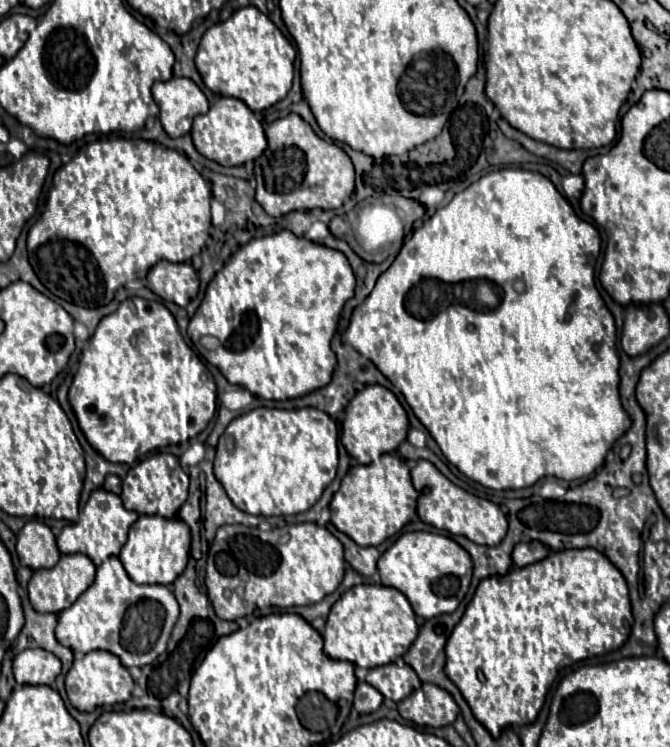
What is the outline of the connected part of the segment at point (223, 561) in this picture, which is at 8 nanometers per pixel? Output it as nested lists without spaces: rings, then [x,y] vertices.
[[[316,523],[260,531],[258,527],[222,525],[208,553],[208,599],[220,619],[236,621],[256,609],[314,605],[334,593],[344,577],[342,543]]]

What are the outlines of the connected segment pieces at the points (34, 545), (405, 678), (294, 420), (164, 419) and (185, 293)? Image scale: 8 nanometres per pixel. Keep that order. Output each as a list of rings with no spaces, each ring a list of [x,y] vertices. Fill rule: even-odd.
[[[28,521],[16,543],[16,553],[20,559],[20,565],[36,571],[36,569],[50,569],[58,563],[60,551],[56,547],[56,539],[48,525],[40,521]]]
[[[402,659],[370,669],[366,675],[366,681],[394,703],[406,699],[412,691],[422,687],[418,675]]]
[[[258,407],[236,419],[224,429],[214,459],[214,475],[224,487],[230,501],[250,515],[296,515],[308,511],[322,495],[322,491],[334,481],[338,467],[339,426],[324,411],[306,409],[268,409]],[[226,437],[232,437],[232,447],[226,445]]]
[[[140,297],[122,301],[112,315],[100,321],[82,351],[80,367],[70,385],[68,399],[88,443],[104,459],[127,465],[141,461],[154,449],[196,437],[206,429],[216,413],[216,385],[212,373],[184,343],[172,313],[162,303]]]
[[[160,261],[148,271],[148,289],[164,301],[186,307],[198,295],[200,279],[190,263]]]

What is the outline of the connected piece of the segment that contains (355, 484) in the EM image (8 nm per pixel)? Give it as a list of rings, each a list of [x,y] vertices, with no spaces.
[[[386,453],[378,461],[356,465],[346,473],[340,489],[330,501],[332,523],[360,547],[380,545],[388,537],[400,533],[400,529],[414,517],[416,499],[418,491],[412,487],[408,465],[398,455]]]

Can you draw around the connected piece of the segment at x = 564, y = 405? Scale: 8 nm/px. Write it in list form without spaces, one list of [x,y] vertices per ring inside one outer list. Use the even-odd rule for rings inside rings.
[[[514,167],[490,171],[468,189],[454,195],[446,207],[438,209],[420,228],[414,230],[410,239],[406,239],[394,263],[378,277],[372,293],[362,305],[354,309],[344,339],[360,355],[370,359],[380,369],[380,373],[404,395],[406,403],[434,437],[444,457],[468,479],[488,489],[508,491],[530,487],[542,477],[556,477],[564,481],[589,477],[605,463],[610,447],[620,435],[624,435],[630,423],[618,395],[620,359],[616,353],[614,317],[600,299],[594,283],[594,269],[586,257],[599,256],[601,246],[598,231],[590,223],[576,217],[570,203],[556,191],[550,179],[540,173]],[[516,279],[522,279],[526,285],[522,293],[514,289]]]

